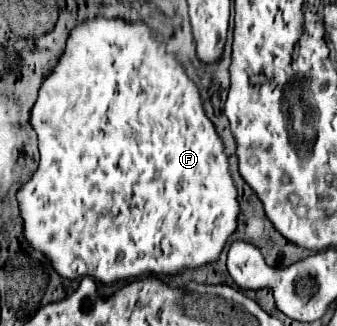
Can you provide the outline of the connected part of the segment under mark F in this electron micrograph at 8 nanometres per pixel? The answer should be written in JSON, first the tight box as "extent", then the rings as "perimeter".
{"extent":[18,16,240,286],"perimeter":[[[96,16],[78,24],[70,32],[58,64],[52,68],[52,72],[38,90],[38,100],[30,112],[30,126],[38,134],[40,170],[36,170],[32,178],[18,190],[20,218],[24,222],[24,240],[34,250],[42,252],[50,260],[56,274],[60,274],[62,278],[78,280],[82,276],[90,276],[102,286],[112,286],[116,282],[136,280],[150,274],[178,276],[186,270],[198,270],[206,264],[216,262],[228,238],[236,232],[240,204],[238,190],[230,174],[230,162],[224,152],[224,142],[220,134],[216,134],[216,126],[204,112],[204,100],[200,96],[198,84],[188,78],[186,68],[176,58],[176,54],[166,52],[166,38],[162,38],[146,22],[126,22],[124,18],[108,20],[104,16]]]}

